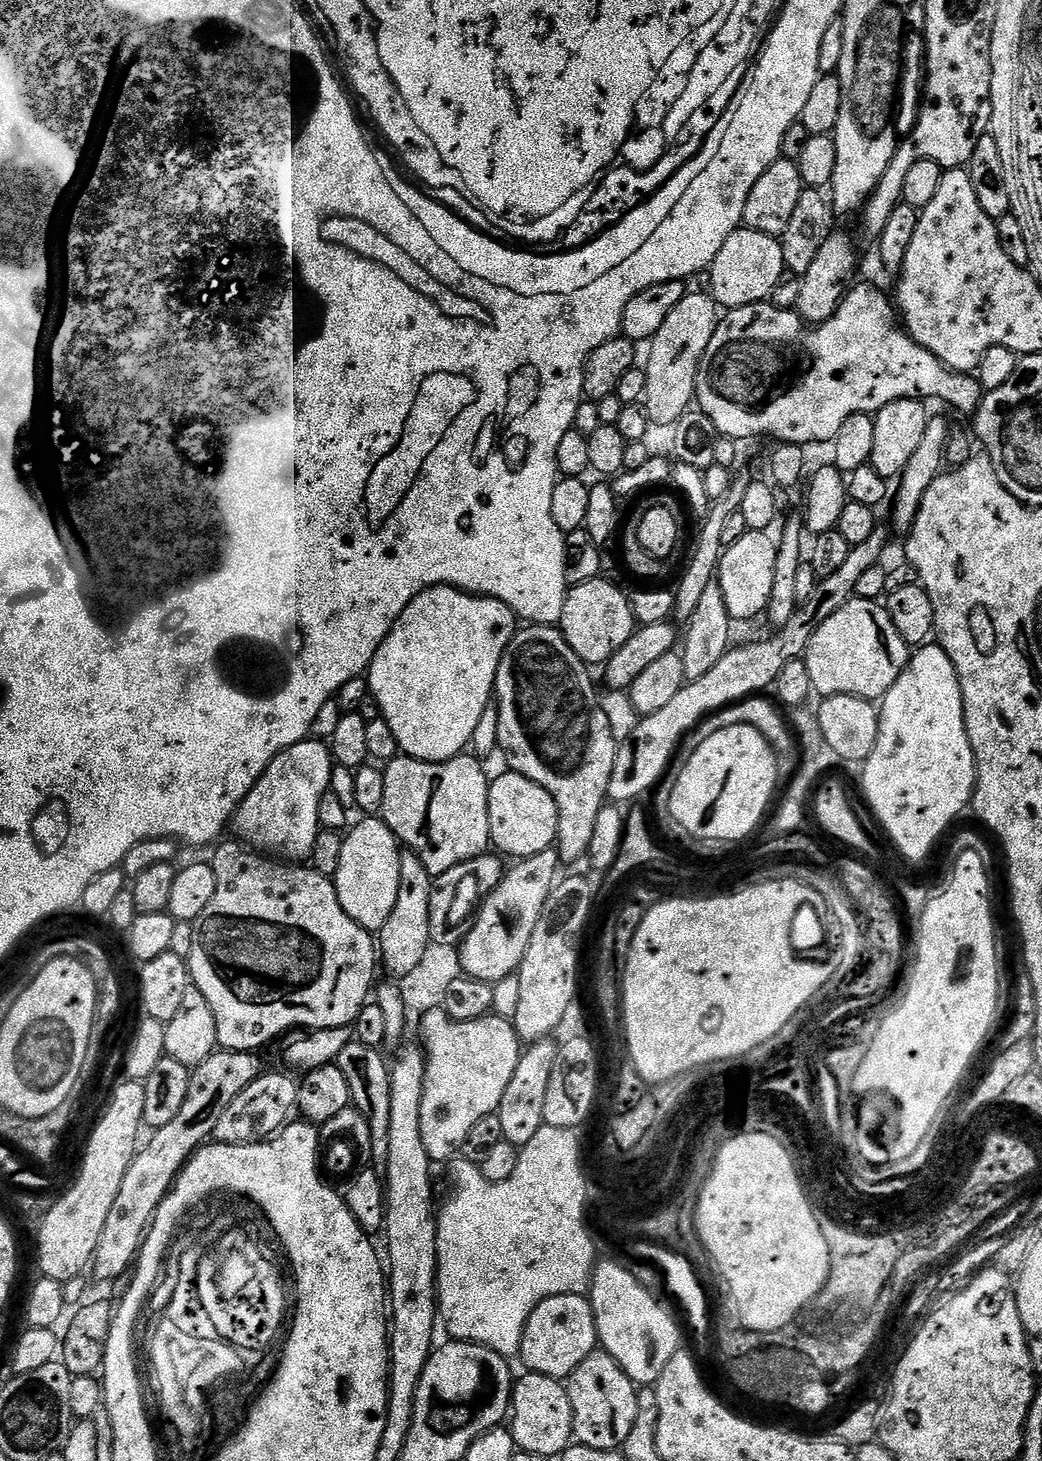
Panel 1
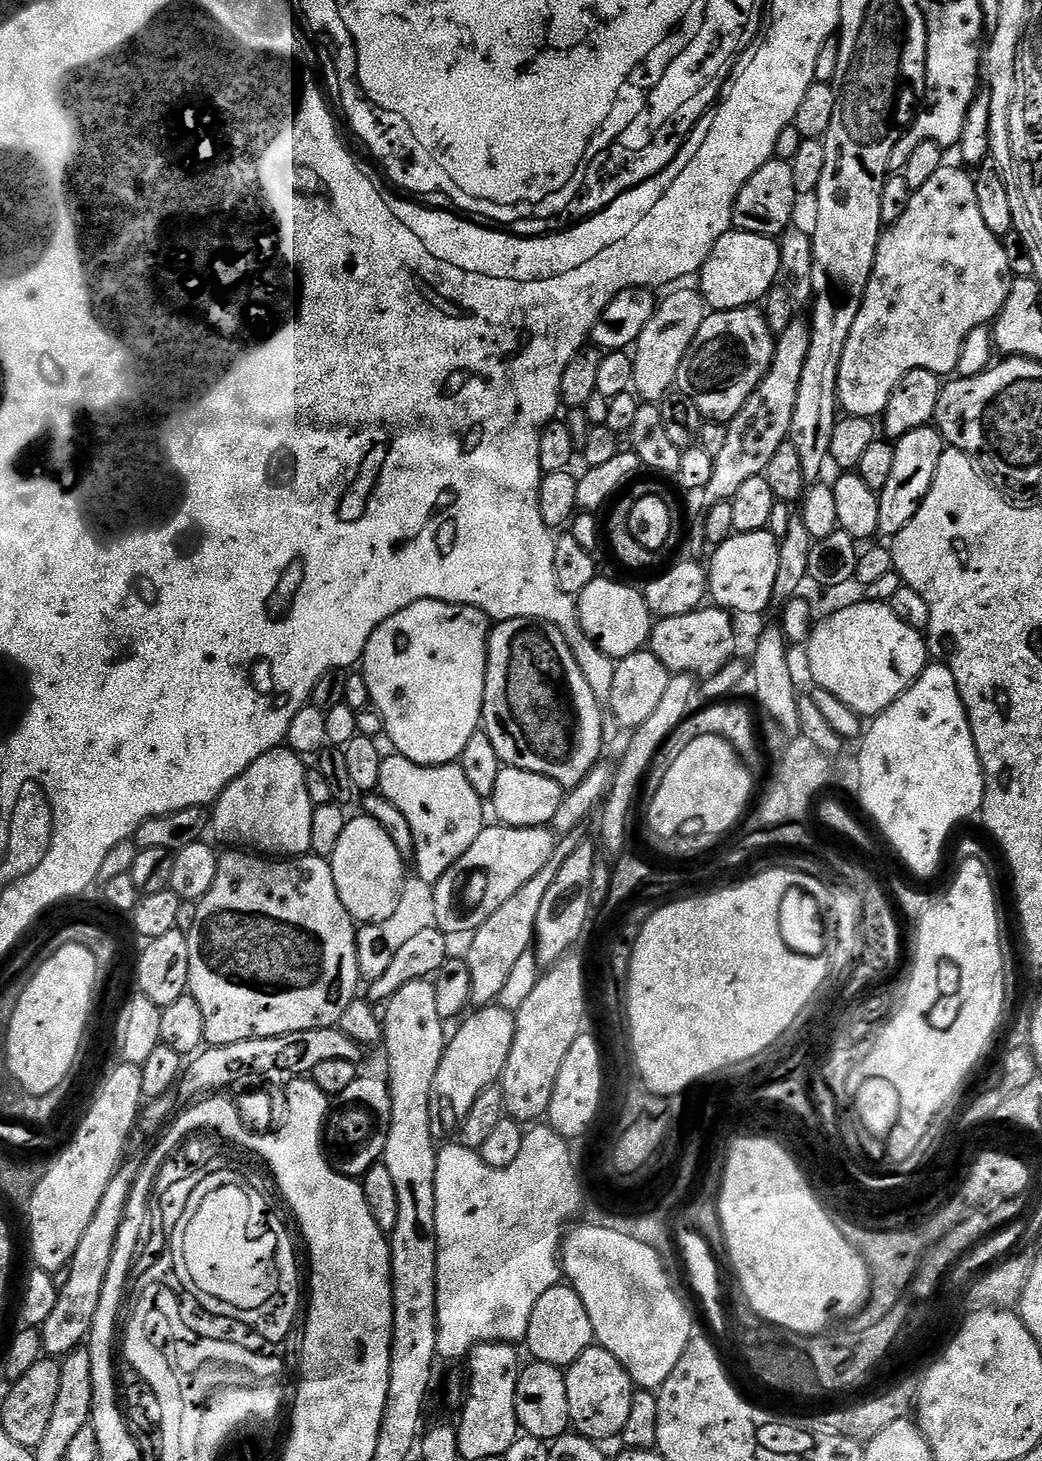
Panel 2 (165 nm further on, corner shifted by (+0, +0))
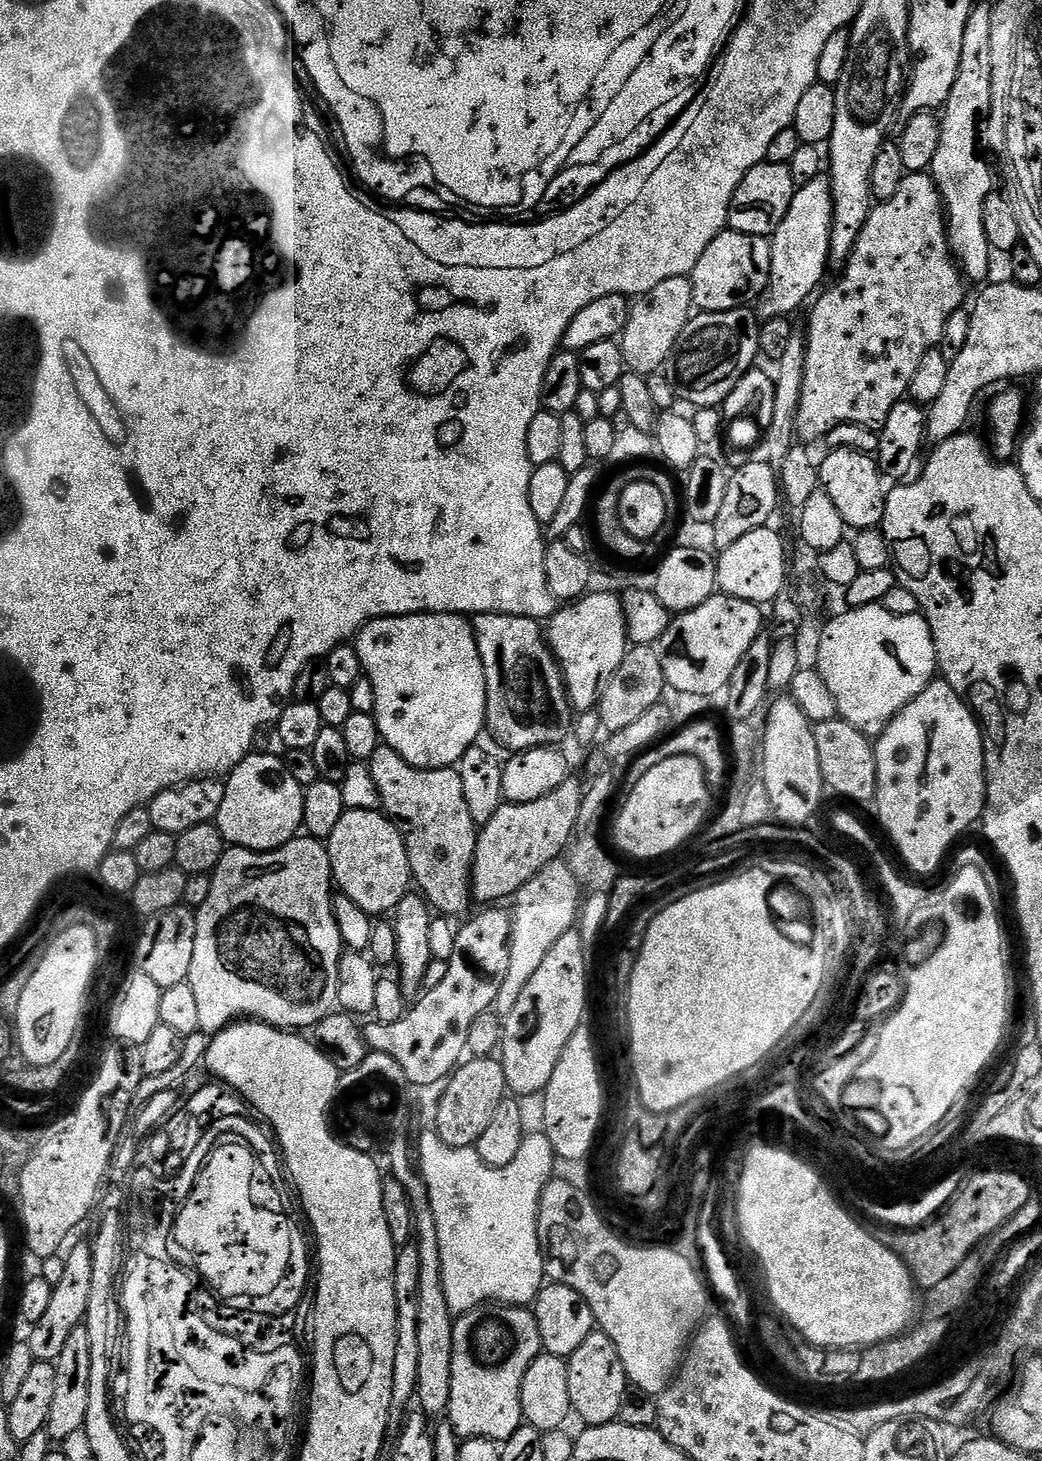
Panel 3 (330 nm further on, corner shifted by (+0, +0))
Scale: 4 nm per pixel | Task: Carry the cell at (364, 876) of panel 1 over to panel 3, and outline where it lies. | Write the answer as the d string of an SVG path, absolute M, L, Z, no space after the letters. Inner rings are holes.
M366 810L345 811L338 826L334 826L334 834L328 836L326 847L332 863L332 879L335 887L343 895L354 898L354 902L358 902L358 906L362 906L362 910L366 910L369 916L379 918L383 912L391 913L402 902L402 898L409 895L410 873L404 837L387 815Z

